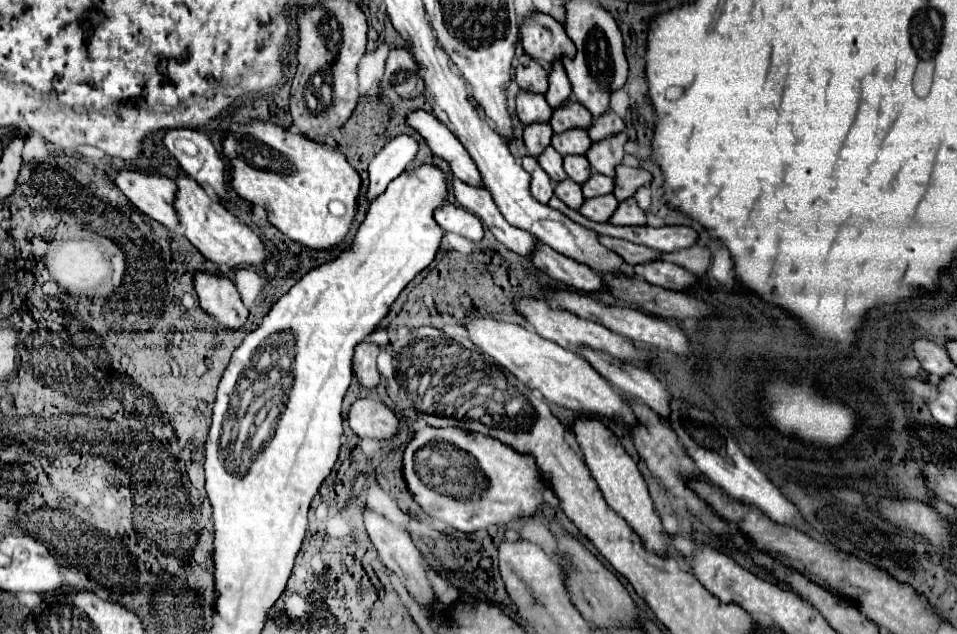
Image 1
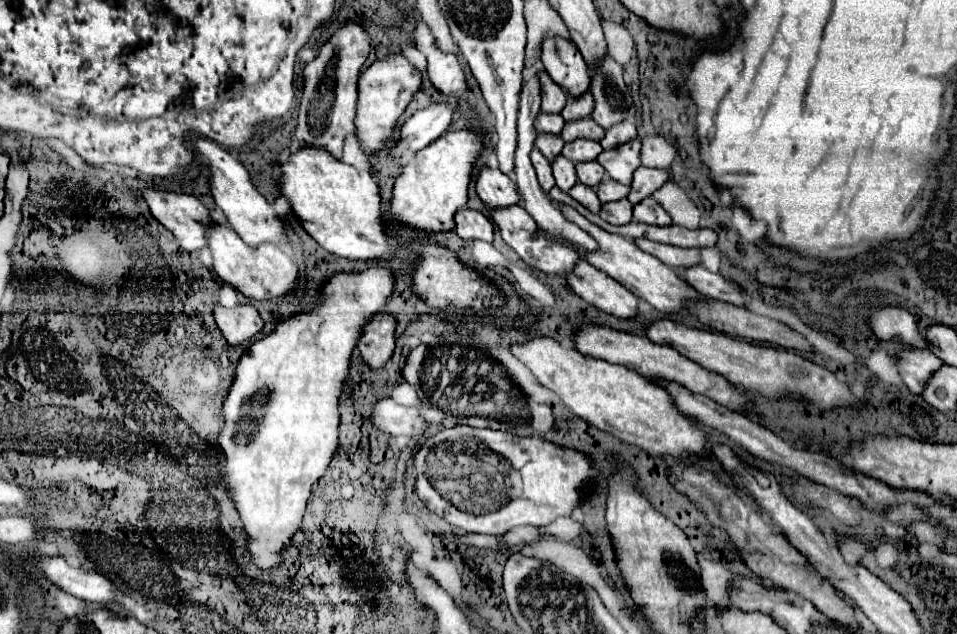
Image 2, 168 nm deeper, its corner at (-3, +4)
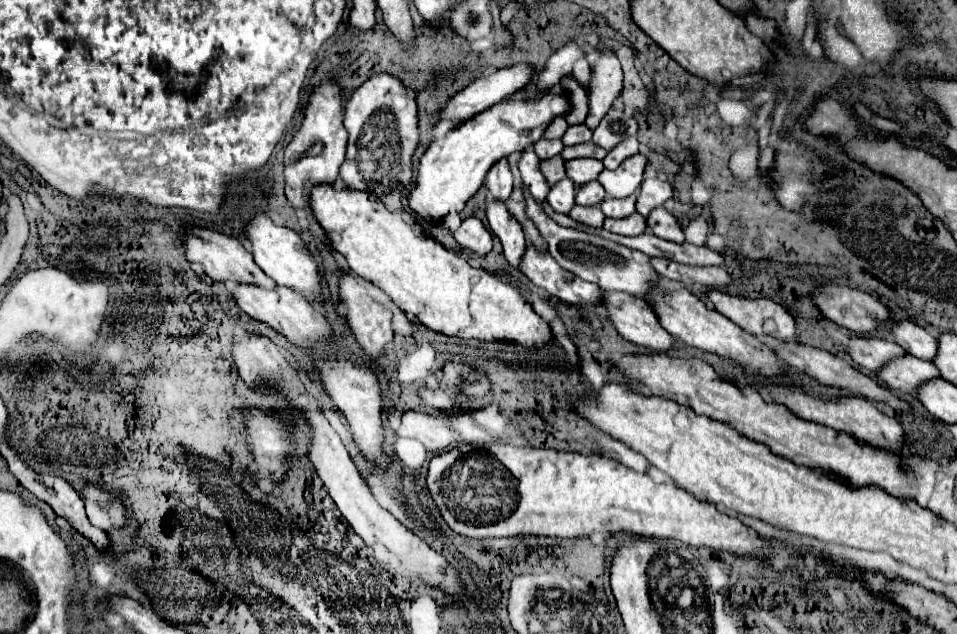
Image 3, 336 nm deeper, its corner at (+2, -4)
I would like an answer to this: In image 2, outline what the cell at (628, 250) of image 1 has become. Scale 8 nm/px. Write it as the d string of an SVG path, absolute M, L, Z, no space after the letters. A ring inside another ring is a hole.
M635 240L635 244L659 258L663 264L667 264L669 268L689 268L693 264L699 264L699 250L681 250L677 246L669 246L669 244L659 244L659 242L649 242L649 240Z

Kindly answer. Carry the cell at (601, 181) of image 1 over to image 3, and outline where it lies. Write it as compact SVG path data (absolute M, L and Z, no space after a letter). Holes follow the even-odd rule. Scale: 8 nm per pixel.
M628 196L628 198L622 198L622 200L606 198L606 200L600 204L600 210L602 210L608 218L626 218L626 216L630 216L630 214L636 212L634 204L636 204L636 196Z

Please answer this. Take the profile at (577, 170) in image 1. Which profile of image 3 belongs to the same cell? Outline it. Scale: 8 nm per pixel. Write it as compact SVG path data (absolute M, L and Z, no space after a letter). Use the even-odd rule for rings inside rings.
M596 180L592 184L580 186L576 192L576 204L580 204L580 206L600 206L600 202L604 198L606 198L606 192Z

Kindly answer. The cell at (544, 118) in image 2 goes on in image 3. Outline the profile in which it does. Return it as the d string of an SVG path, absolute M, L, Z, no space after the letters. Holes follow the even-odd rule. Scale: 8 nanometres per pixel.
M544 138L534 144L534 152L540 156L540 160L548 160L548 158L558 156L562 152L562 148L564 148L562 140L546 140Z

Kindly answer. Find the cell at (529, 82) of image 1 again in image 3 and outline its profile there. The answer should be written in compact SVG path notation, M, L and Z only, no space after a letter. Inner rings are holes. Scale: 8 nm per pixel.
M558 116L552 124L550 124L550 128L546 130L546 138L548 140L556 140L556 138L562 138L564 136L564 132L566 132L566 128L568 128L568 124L566 124L566 120L562 118L562 116Z

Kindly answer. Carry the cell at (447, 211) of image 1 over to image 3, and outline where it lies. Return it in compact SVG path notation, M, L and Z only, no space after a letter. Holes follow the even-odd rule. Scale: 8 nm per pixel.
M478 218L464 220L462 226L454 232L454 238L462 248L468 248L480 256L486 256L492 250L492 234Z

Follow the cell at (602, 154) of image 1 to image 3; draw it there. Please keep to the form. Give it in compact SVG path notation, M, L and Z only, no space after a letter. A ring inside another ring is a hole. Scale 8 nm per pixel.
M636 154L636 156L628 158L626 162L622 162L616 170L604 170L598 176L598 182L604 186L608 196L626 198L640 188L642 180L644 180L646 164L648 164L646 156Z

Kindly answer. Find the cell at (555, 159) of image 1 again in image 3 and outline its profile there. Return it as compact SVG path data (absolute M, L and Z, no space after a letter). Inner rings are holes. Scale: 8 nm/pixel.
M564 178L562 182L552 186L546 202L550 204L550 208L554 208L554 212L568 214L570 208L574 208L574 196L576 196L576 186L572 184L572 180Z

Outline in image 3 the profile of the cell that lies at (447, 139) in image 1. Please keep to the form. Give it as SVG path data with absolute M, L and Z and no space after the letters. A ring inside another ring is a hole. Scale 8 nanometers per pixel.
M498 200L488 204L486 214L488 214L488 222L490 222L492 232L500 238L500 242L504 246L506 262L510 266L518 268L520 260L524 256L524 250L526 250L526 238L524 238L522 226L512 218L506 204L502 204Z

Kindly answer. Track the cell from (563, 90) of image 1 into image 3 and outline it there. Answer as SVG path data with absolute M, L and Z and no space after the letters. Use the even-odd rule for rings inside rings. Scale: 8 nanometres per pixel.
M580 124L580 126L570 126L562 138L564 146L576 146L576 144L582 144L582 142L590 142L592 140L592 132Z

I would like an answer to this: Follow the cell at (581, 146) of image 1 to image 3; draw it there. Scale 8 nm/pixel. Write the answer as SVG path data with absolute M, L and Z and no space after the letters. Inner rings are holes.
M578 158L578 160L566 162L566 174L576 186L584 186L584 184L596 180L602 170L604 170L602 162L598 162L594 158Z

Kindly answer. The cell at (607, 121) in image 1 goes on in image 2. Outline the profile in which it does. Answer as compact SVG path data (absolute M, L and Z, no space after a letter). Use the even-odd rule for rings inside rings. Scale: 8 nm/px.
M623 120L623 124L615 124L615 128L607 128L605 130L605 136L601 140L601 146L605 150L611 150L611 148L617 148L629 140L633 140L637 136L637 130L635 130L635 124Z

